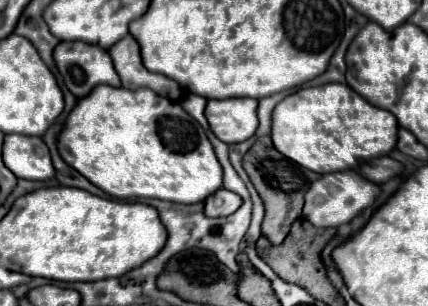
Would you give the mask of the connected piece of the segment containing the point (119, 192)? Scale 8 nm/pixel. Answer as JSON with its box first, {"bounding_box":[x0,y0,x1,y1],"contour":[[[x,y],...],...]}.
{"bounding_box":[58,85,222,203],"contour":[[[100,85],[94,87],[90,95],[80,97],[58,133],[58,151],[72,169],[116,199],[154,197],[174,203],[200,203],[222,187],[222,167],[198,121],[194,121],[178,103],[164,99],[146,87],[130,91],[124,87]]]}

